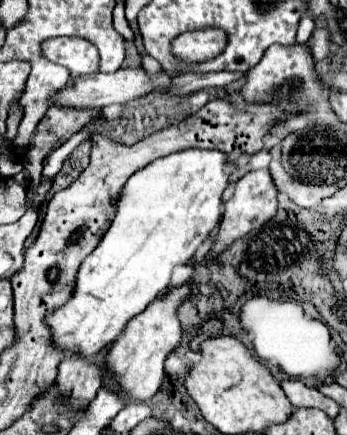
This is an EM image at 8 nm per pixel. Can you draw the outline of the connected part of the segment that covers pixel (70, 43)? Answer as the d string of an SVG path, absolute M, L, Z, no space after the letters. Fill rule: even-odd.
M66 36L66 38L50 38L42 42L42 54L64 68L70 70L72 80L84 74L98 72L98 48L90 44L86 38Z

